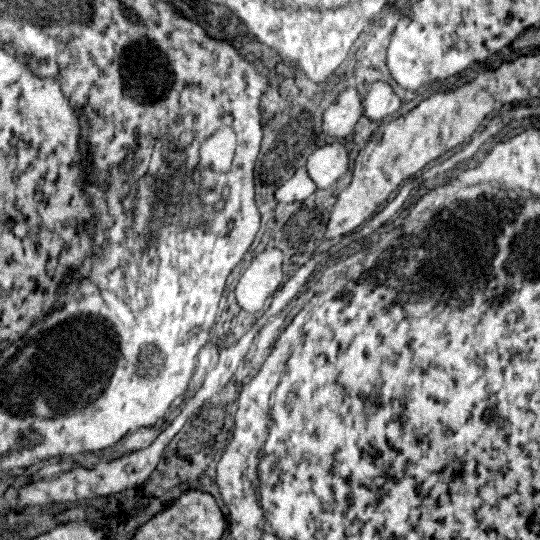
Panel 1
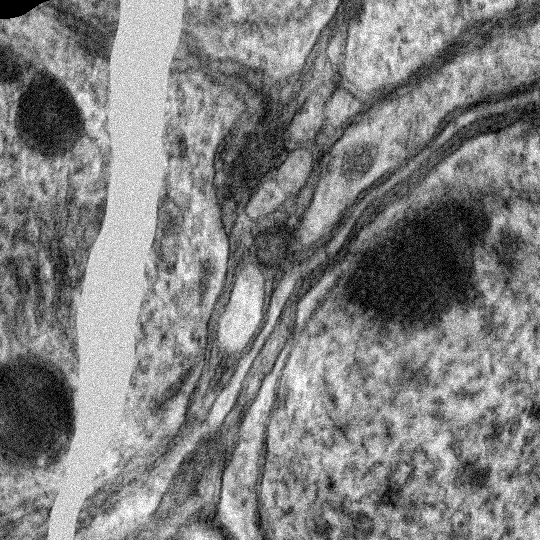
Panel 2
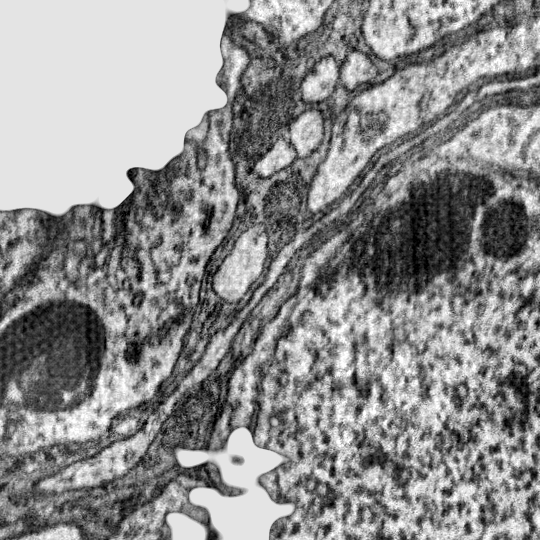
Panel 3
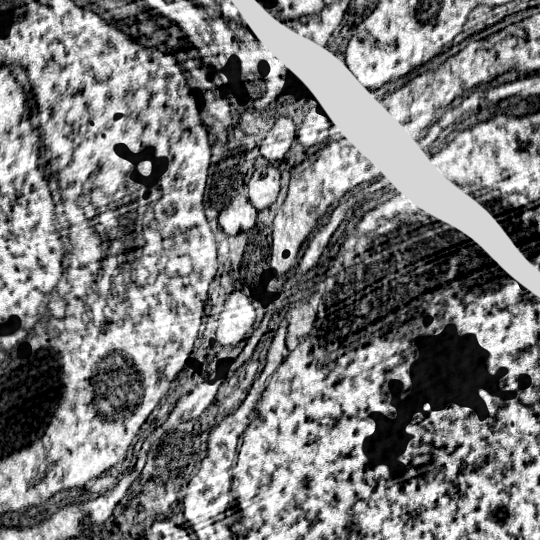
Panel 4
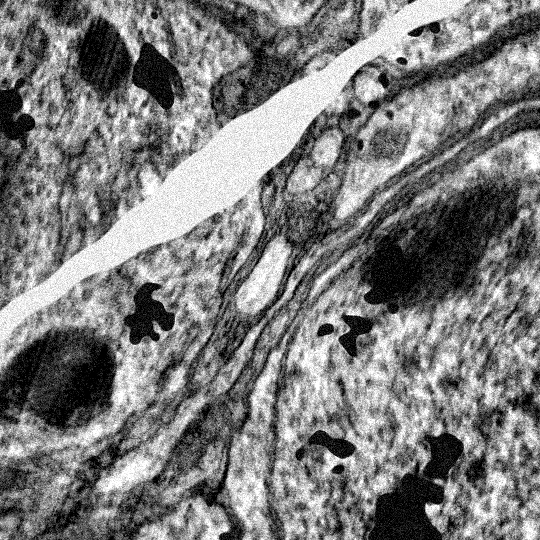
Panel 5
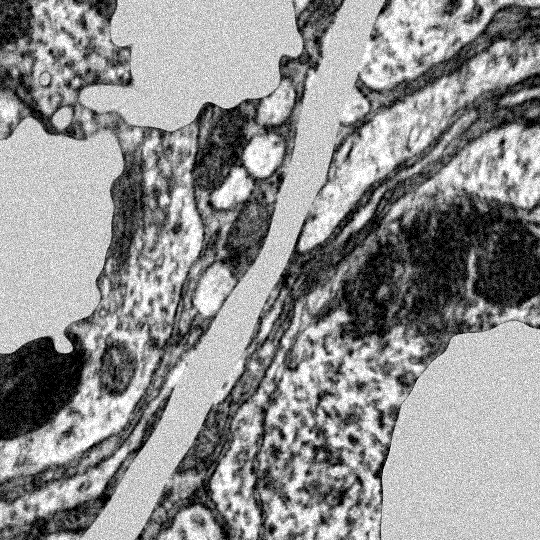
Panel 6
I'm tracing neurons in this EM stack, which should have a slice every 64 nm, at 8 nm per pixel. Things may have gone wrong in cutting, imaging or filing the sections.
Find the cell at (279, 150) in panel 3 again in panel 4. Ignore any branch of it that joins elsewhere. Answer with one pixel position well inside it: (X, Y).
(240, 216)

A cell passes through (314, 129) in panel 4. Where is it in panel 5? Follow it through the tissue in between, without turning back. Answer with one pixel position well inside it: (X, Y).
(373, 83)

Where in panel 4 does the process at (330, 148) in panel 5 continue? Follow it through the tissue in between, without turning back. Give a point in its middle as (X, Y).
(265, 186)

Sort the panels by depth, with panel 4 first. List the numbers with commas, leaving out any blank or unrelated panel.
4, 6, 1, 3, 2, 5

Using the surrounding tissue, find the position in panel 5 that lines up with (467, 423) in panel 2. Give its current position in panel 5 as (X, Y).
(457, 413)

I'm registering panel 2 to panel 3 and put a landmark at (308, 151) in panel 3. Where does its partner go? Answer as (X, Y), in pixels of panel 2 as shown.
(291, 199)

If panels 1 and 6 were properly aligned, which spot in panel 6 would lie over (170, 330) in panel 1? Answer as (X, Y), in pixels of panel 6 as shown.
(137, 330)

